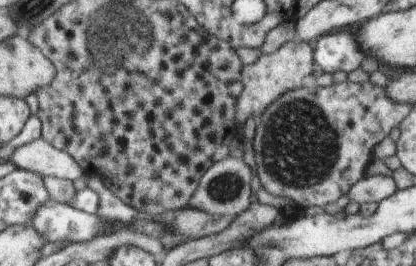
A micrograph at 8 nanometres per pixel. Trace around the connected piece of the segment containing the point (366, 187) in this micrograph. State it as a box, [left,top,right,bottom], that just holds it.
[347,175,397,203]

